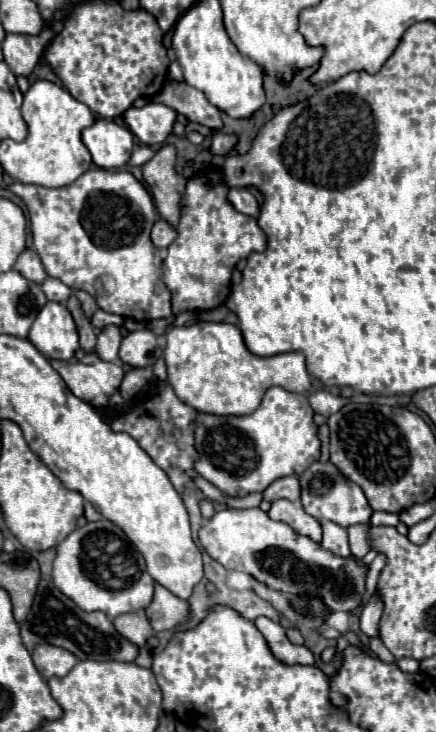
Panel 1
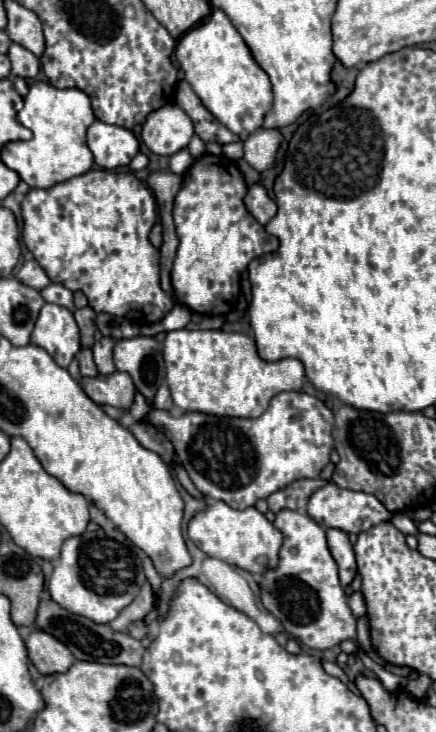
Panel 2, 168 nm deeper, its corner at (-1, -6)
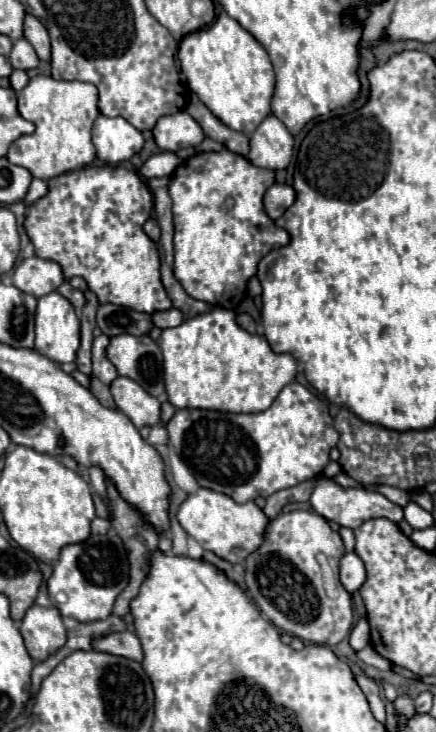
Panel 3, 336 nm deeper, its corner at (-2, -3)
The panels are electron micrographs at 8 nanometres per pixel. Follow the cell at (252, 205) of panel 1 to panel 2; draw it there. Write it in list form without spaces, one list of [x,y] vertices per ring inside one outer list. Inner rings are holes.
[[[250,186],[246,196],[244,196],[244,204],[248,208],[248,212],[260,222],[266,224],[274,214],[276,214],[276,202],[268,198],[266,190],[262,186]]]

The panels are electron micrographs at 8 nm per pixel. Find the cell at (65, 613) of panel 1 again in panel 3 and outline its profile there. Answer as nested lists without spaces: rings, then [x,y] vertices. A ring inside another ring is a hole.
[[[131,631],[111,633],[103,639],[97,639],[97,641],[93,641],[93,649],[111,653],[111,655],[119,655],[119,657],[127,657],[133,661],[143,661],[143,649],[141,649],[139,637]]]

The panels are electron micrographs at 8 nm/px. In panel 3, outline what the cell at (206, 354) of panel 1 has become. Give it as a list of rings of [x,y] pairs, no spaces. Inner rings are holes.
[[[217,307],[209,313],[185,319],[179,327],[163,329],[159,337],[163,351],[163,379],[167,399],[175,409],[215,409],[229,413],[259,413],[267,409],[279,391],[295,379],[295,359],[289,353],[273,353],[265,337],[247,333],[235,323],[235,313]]]

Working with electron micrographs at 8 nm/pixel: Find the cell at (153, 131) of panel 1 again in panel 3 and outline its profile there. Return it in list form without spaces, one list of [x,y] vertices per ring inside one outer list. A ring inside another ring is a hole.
[[[179,111],[161,117],[153,129],[153,137],[163,151],[179,151],[183,147],[199,145],[205,139],[205,133],[187,111]]]

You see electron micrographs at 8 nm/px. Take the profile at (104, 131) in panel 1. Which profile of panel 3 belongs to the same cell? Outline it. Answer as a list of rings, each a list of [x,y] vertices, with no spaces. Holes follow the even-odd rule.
[[[99,115],[93,125],[93,145],[103,163],[129,161],[143,147],[143,135],[123,117]]]

